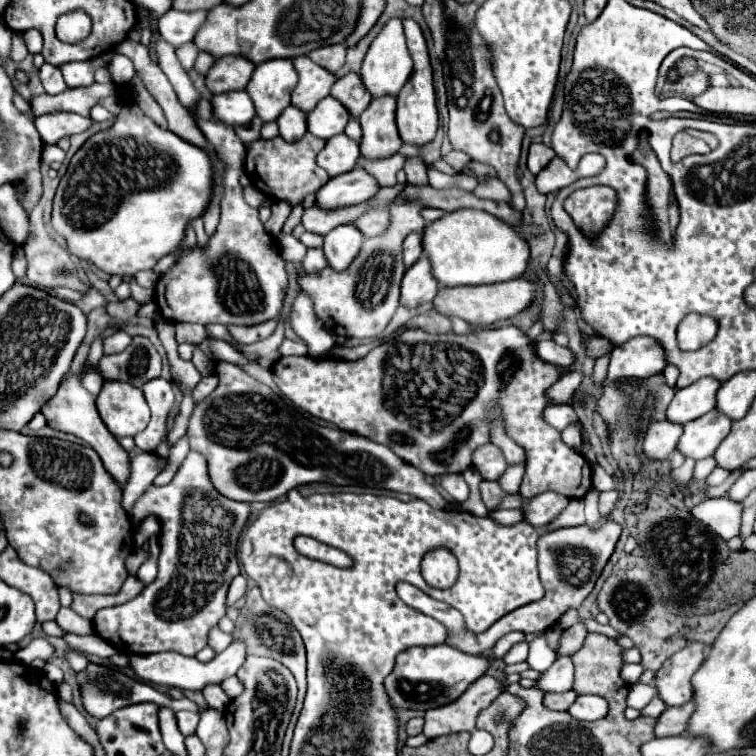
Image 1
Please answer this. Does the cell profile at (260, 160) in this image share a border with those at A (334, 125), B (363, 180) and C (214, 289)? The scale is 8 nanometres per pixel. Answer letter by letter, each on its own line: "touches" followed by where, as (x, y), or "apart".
A: touches (316, 136)
B: touches (322, 185)
C: touches (244, 158)

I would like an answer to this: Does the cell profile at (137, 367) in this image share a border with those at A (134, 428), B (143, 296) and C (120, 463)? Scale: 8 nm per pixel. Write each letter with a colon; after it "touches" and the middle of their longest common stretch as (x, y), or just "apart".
A: touches (125, 381)
B: apart
C: touches (100, 374)

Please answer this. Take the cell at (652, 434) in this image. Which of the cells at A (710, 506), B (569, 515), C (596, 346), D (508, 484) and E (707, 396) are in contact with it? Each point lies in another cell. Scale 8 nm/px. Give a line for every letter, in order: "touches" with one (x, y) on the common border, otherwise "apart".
A: apart
B: apart
C: apart
D: apart
E: touches (673, 422)

